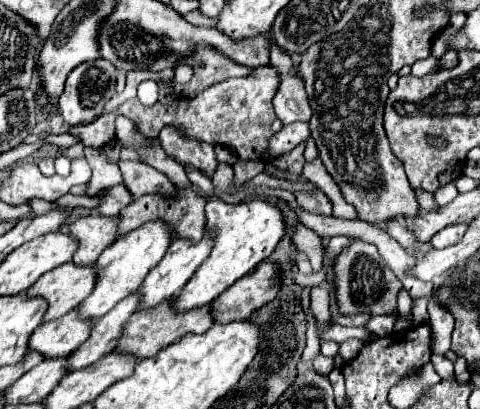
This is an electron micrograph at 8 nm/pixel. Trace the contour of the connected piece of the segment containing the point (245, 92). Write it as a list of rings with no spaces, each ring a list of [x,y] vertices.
[[[265,64],[265,66],[253,68],[249,76],[229,78],[225,82],[219,82],[199,92],[195,98],[179,98],[173,106],[163,106],[157,102],[155,106],[147,108],[137,98],[127,100],[115,112],[105,114],[87,126],[75,126],[71,128],[71,132],[79,134],[83,144],[103,146],[115,134],[115,116],[123,114],[133,122],[137,122],[141,132],[149,138],[155,138],[163,126],[177,126],[193,138],[205,140],[209,144],[227,146],[241,160],[259,160],[267,148],[267,140],[275,132],[279,132],[283,126],[283,122],[275,118],[275,112],[271,106],[271,98],[275,96],[279,82],[281,82],[281,76],[277,68],[271,64]]]

